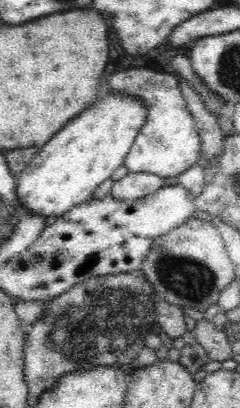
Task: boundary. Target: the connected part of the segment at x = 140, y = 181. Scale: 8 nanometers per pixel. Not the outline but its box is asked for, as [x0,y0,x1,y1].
[110,173,164,200]

